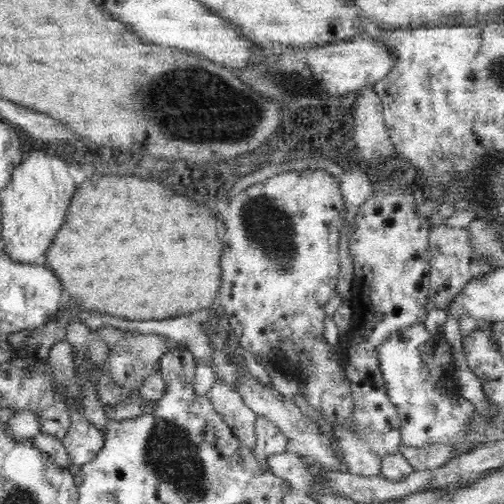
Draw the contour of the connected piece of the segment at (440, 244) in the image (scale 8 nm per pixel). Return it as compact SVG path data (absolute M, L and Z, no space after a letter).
M442 224L431 228L429 237L429 278L431 282L426 298L426 314L434 308L444 309L456 294L460 294L460 290L471 279L485 276L495 270L493 266L487 266L474 255L470 238L465 228L450 228Z

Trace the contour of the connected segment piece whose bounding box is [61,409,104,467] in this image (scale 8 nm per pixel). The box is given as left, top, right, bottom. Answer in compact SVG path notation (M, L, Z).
M72 409L69 431L61 441L70 462L80 467L94 460L98 450L104 446L104 433L88 424L82 412Z

